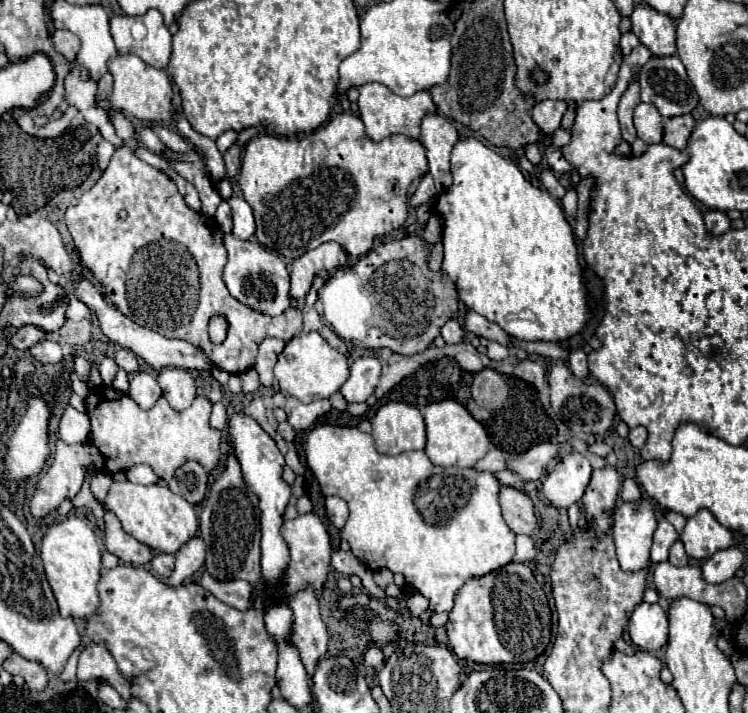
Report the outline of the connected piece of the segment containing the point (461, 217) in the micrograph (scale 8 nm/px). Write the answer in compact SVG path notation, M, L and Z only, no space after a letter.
M471 137L455 145L451 173L453 185L437 199L433 211L445 221L443 271L455 281L461 301L521 341L565 341L579 333L591 317L591 299L583 281L573 229L563 207L547 191L531 185L513 161L505 161Z

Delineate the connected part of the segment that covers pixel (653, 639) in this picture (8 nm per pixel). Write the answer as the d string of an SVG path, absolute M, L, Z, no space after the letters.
M639 603L629 617L627 631L633 645L643 651L655 653L667 643L669 637L667 613L661 609L659 603Z

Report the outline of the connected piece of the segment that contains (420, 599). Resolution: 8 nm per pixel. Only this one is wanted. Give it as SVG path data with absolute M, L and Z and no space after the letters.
M415 593L415 595L409 597L409 609L411 609L411 615L413 617L425 613L427 607L429 607L429 599L425 599L421 593Z

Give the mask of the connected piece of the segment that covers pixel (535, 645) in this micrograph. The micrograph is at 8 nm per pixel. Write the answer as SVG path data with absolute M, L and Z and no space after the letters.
M509 563L499 571L473 577L461 587L445 629L459 659L483 665L523 663L539 657L549 645L551 609L531 569L525 563Z

